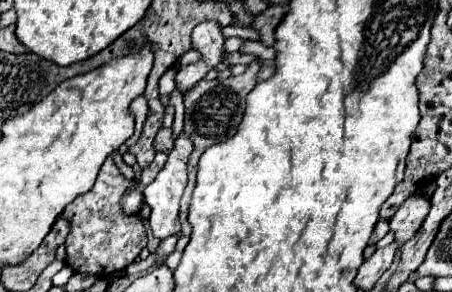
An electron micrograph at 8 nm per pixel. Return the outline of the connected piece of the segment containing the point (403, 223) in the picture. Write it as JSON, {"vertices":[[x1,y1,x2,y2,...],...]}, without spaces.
{"vertices":[[411,196,405,200,405,204,395,212,391,222,391,232,395,234,395,242,403,246,415,236,415,230,423,224,423,218,429,214,429,200,421,196]]}

